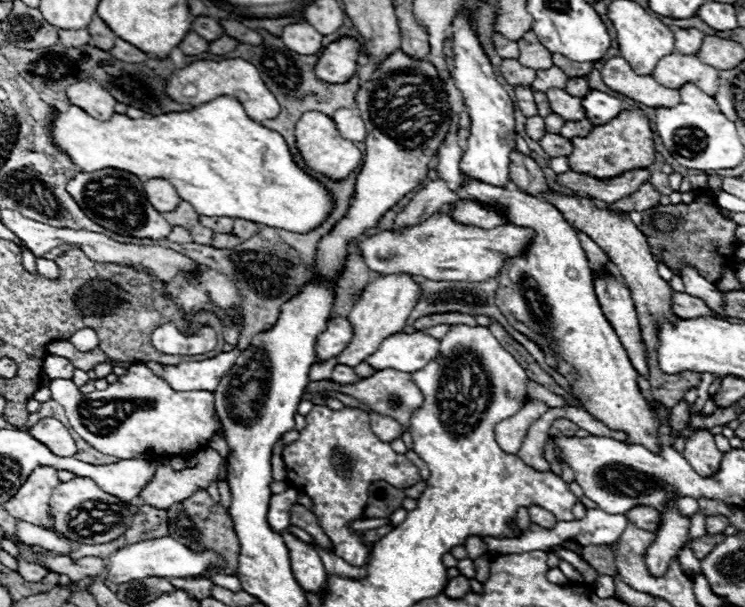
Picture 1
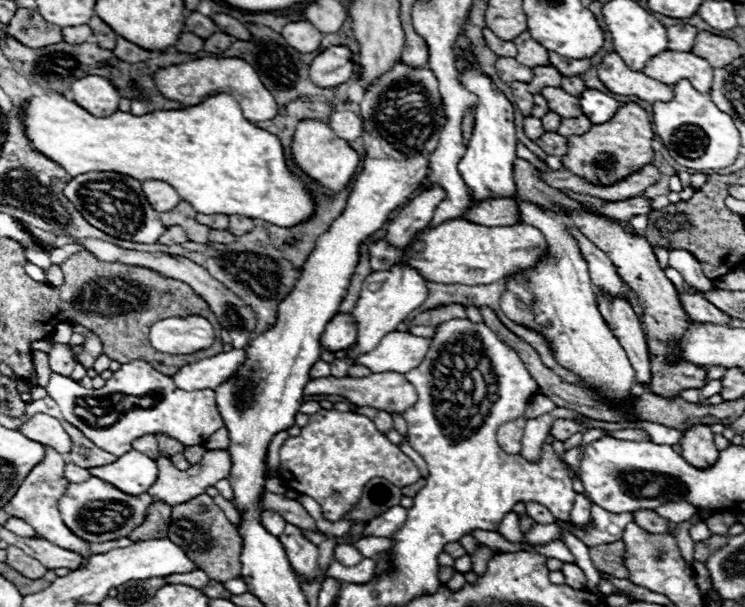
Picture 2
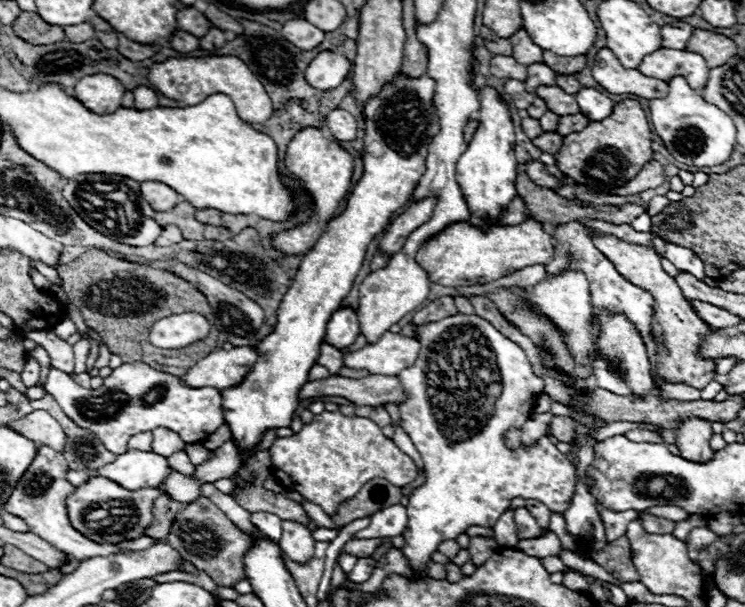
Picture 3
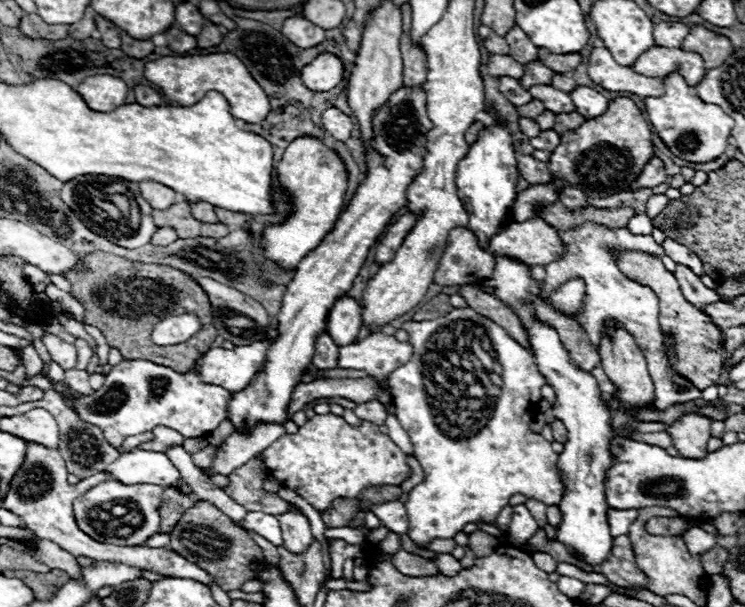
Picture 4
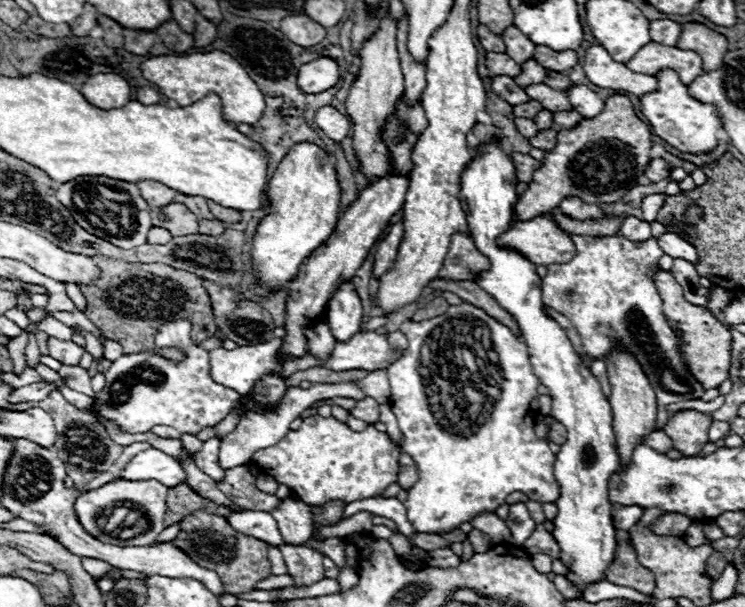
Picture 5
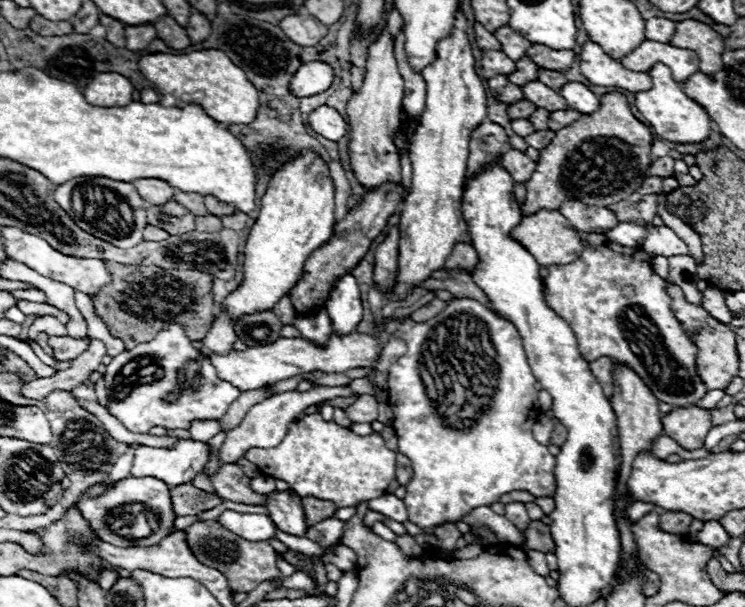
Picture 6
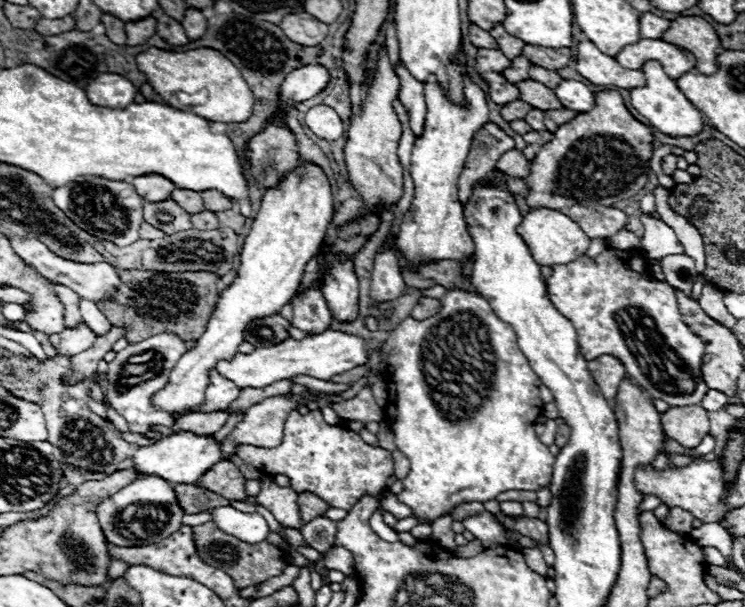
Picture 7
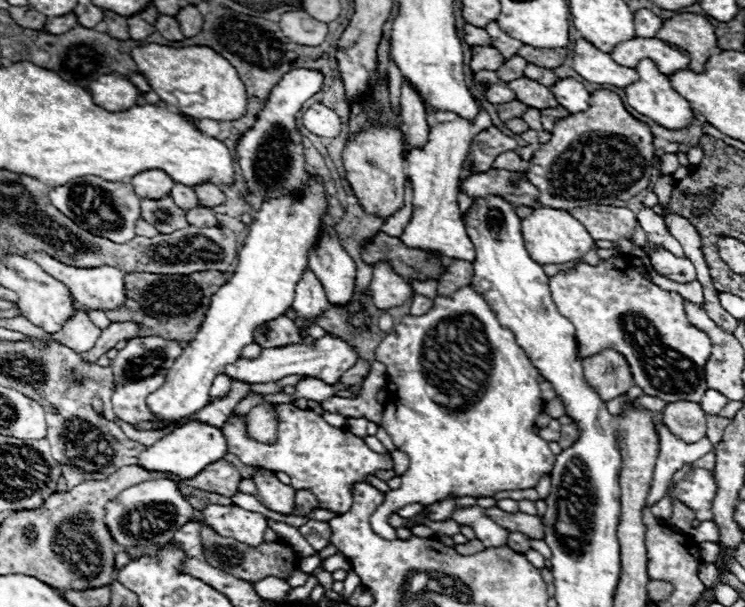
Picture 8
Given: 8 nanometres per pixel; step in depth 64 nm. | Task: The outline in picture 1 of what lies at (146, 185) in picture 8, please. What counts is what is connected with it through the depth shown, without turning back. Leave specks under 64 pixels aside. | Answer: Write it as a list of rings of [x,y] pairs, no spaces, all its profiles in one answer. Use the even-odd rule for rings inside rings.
[[[152,178],[152,180],[146,180],[144,182],[144,192],[150,200],[150,204],[160,212],[172,212],[180,202],[182,198],[176,194],[176,190],[162,178]]]

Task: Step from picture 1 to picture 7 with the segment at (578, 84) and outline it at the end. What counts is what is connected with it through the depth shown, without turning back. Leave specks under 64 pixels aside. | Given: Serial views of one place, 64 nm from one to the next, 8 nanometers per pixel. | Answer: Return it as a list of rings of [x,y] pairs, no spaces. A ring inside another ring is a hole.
[[[530,66],[530,78],[552,88],[552,90],[554,90],[554,86],[558,86],[562,82],[562,78],[554,70],[544,70],[544,68],[538,68],[538,66]]]

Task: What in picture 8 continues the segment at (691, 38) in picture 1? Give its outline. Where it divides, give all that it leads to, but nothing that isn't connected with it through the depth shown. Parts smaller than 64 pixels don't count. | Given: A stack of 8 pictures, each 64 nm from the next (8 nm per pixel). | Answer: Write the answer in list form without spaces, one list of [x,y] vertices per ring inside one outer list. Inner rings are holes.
[[[640,8],[640,10],[634,12],[634,30],[636,30],[636,36],[652,38],[660,30],[660,26],[662,26],[662,18],[652,14],[650,10]]]

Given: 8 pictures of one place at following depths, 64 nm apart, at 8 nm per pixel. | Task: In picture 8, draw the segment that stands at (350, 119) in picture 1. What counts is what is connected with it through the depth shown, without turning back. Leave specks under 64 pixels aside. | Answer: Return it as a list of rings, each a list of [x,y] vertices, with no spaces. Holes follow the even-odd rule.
[[[312,104],[304,118],[302,118],[302,124],[316,136],[322,136],[322,138],[334,138],[340,134],[340,128],[342,128],[342,122],[338,118],[338,114],[334,110],[330,110],[328,106],[324,104]]]

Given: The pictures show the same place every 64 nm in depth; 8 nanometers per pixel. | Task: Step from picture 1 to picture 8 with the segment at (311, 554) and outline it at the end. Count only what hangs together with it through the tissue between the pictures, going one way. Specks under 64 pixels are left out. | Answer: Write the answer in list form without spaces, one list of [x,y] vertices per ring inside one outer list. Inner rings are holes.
[[[254,468],[252,482],[256,484],[256,500],[264,504],[268,510],[292,514],[294,508],[294,488],[282,484],[276,478],[276,472],[270,472],[266,468]]]

